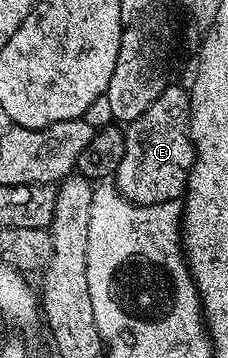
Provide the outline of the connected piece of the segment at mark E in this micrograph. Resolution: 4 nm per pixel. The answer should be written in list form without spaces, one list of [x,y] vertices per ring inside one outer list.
[[[174,82],[167,83],[160,98],[140,114],[131,124],[125,125],[124,158],[113,174],[112,180],[118,193],[133,204],[163,204],[178,200],[186,191],[186,180],[190,177],[190,167],[194,164],[194,146],[190,142],[190,93],[185,87]]]

